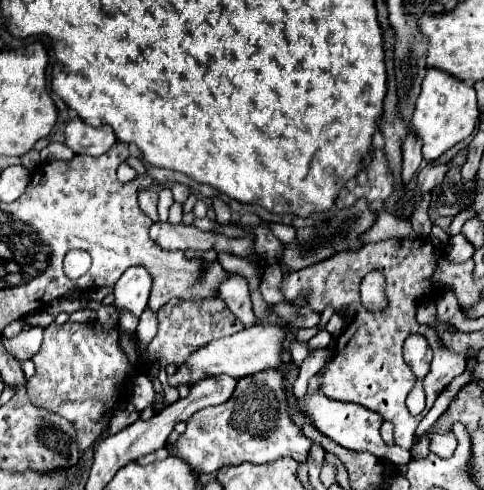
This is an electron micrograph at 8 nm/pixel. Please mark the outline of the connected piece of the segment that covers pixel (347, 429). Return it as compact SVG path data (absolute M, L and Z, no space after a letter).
M306 393L304 397L296 399L296 411L306 415L310 419L310 423L324 433L326 437L330 437L334 443L352 449L352 451L370 451L376 457L386 457L393 464L407 464L410 462L411 453L408 450L402 450L401 447L388 447L382 437L380 437L380 425L382 425L382 417L366 407L358 407L354 403L338 403L334 399L328 399L322 393Z

